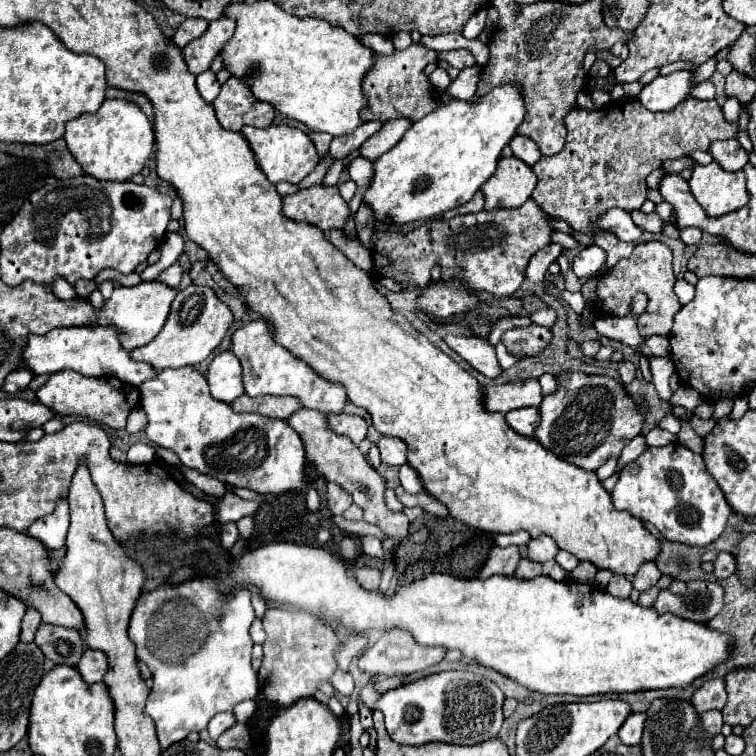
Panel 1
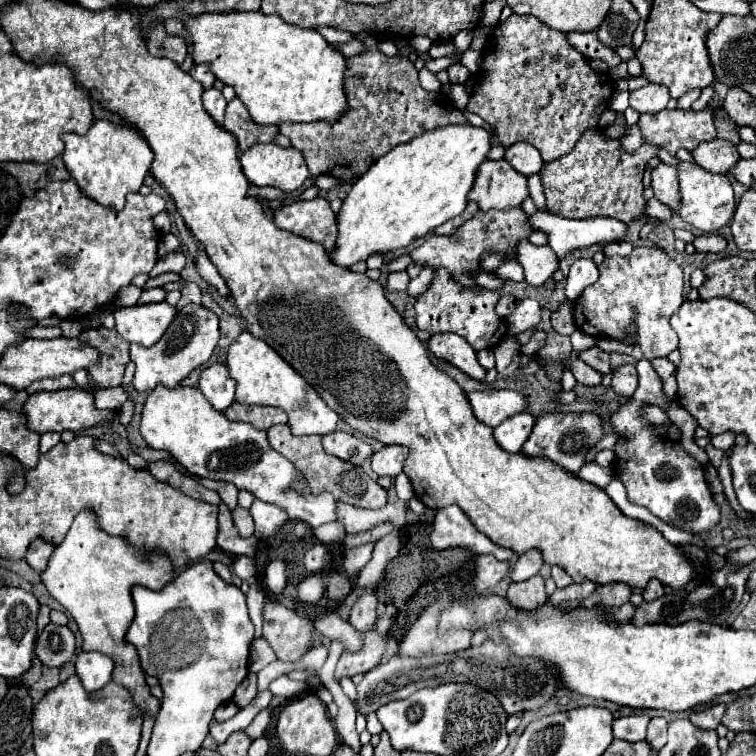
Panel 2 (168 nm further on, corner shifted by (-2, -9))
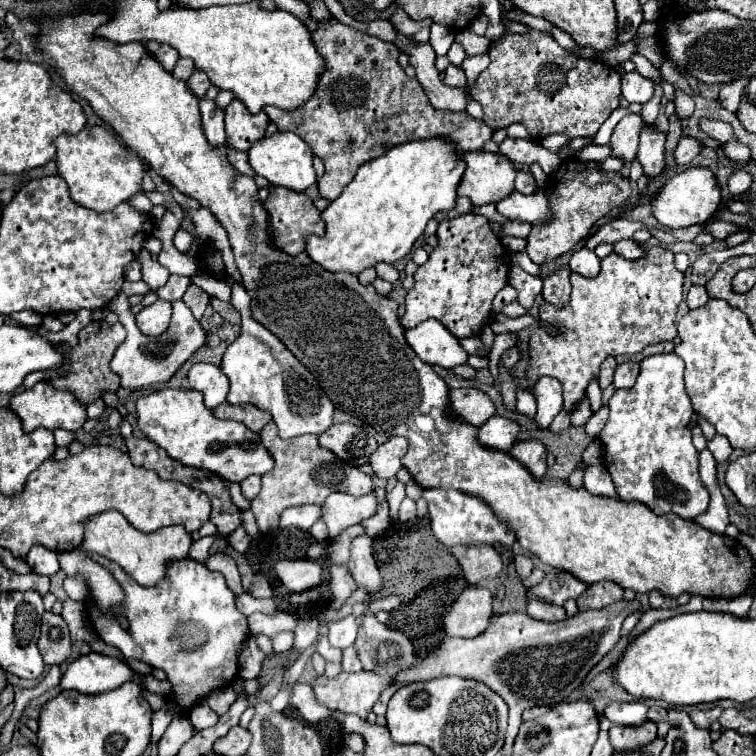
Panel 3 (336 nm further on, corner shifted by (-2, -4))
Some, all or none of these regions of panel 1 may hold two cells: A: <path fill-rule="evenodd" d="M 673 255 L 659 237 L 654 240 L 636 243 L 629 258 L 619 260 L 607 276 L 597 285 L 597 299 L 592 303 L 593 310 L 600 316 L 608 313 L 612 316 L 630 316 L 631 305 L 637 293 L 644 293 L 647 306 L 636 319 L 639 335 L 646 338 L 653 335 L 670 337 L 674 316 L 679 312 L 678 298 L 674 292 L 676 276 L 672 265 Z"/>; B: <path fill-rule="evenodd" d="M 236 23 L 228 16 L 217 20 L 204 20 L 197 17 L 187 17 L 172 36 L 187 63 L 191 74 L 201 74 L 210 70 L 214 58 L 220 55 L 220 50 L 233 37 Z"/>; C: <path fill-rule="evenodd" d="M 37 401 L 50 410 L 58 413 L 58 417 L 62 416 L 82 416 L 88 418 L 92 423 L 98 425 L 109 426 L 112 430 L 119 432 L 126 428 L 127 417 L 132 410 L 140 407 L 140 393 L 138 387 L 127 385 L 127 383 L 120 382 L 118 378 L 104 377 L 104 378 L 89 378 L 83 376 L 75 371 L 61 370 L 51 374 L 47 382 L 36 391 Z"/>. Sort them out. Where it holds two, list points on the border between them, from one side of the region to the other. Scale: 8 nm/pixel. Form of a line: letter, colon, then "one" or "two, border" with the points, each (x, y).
A: one
B: two, border (210, 22), (200, 35), (189, 41), (181, 49)
C: one

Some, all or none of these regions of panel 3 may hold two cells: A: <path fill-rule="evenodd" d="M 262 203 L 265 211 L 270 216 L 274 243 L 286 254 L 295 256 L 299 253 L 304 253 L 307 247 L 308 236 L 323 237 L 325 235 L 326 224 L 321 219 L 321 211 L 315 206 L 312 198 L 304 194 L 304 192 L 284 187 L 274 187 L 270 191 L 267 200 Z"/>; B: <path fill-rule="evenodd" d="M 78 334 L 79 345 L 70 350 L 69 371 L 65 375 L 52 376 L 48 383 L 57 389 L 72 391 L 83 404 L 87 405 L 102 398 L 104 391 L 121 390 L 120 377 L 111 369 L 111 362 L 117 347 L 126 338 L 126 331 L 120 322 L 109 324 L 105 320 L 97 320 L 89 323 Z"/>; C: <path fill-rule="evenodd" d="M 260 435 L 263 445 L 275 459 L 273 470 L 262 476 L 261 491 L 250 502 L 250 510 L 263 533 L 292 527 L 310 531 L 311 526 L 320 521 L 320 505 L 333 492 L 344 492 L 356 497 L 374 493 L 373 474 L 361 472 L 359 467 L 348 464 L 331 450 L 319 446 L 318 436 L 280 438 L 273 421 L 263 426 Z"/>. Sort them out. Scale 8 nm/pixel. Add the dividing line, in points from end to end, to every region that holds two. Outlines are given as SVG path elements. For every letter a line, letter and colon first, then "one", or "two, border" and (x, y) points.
A: one
B: one
C: two, border (319, 505), (302, 503), (286, 507), (279, 514), (278, 528)

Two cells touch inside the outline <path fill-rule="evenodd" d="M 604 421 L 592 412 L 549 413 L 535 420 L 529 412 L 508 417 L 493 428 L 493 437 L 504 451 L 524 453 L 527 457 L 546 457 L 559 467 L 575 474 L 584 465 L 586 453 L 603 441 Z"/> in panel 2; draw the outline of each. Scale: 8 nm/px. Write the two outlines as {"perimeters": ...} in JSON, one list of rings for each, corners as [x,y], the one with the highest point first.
{"perimeters":[[[[521,412],[508,417],[493,428],[493,437],[504,451],[518,453],[527,442],[536,420],[529,412]]],[[[592,412],[541,414],[520,453],[524,453],[527,457],[546,457],[565,471],[575,474],[584,465],[589,449],[597,447],[595,444],[597,441],[599,443],[603,441],[604,425],[604,421]]]]}

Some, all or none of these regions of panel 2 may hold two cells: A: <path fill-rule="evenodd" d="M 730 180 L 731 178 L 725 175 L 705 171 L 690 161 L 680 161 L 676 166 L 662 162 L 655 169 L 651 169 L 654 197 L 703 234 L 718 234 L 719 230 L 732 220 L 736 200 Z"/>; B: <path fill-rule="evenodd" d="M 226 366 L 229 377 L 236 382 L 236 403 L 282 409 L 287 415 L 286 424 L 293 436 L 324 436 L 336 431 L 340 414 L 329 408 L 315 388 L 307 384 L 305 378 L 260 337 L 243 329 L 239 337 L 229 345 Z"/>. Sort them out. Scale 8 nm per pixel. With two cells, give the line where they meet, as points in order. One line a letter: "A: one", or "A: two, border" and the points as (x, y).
A: two, border (676, 166), (679, 200), (675, 212)
B: one

